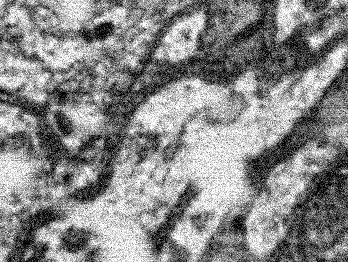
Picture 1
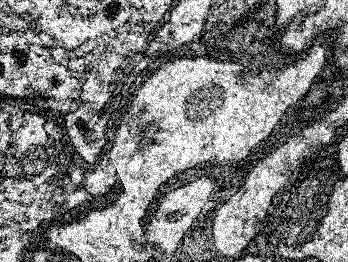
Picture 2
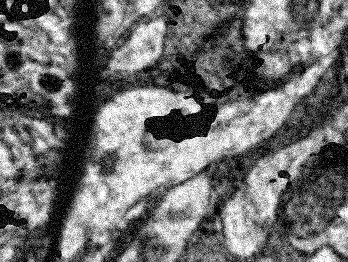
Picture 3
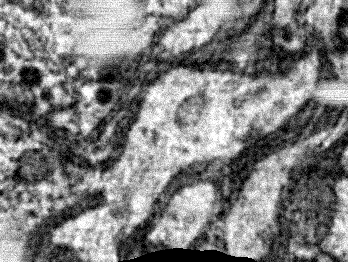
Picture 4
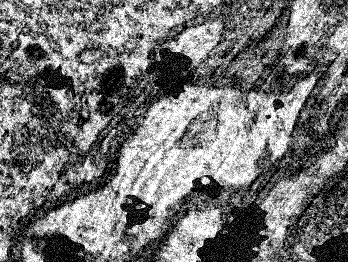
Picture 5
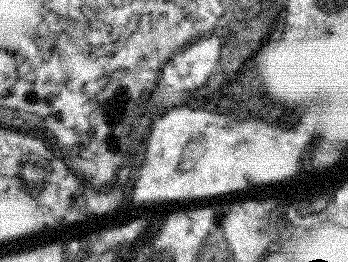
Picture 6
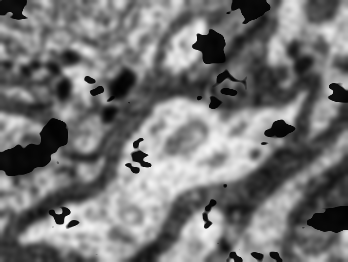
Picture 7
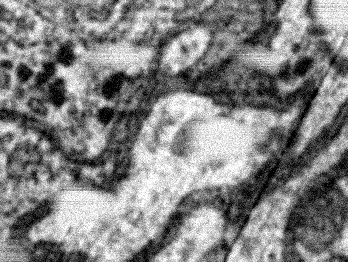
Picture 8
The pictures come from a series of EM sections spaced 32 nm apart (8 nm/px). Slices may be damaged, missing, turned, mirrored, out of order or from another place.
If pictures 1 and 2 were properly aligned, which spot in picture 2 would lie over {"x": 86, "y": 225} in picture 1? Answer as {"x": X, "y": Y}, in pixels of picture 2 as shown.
{"x": 78, "y": 247}

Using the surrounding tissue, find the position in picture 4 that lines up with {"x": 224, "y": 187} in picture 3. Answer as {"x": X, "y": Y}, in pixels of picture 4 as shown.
{"x": 227, "y": 190}

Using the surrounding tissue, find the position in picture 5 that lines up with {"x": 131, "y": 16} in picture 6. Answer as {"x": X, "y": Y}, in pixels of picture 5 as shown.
{"x": 115, "y": 0}

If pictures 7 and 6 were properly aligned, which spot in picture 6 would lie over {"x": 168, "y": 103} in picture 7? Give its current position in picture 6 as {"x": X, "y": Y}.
{"x": 169, "y": 120}

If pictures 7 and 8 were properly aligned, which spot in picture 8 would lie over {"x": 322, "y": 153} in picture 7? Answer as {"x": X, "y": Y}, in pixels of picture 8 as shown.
{"x": 313, "y": 159}

